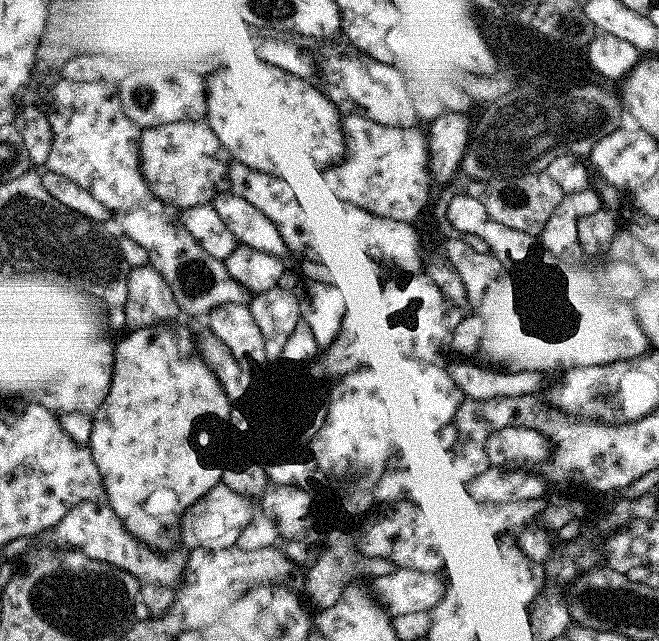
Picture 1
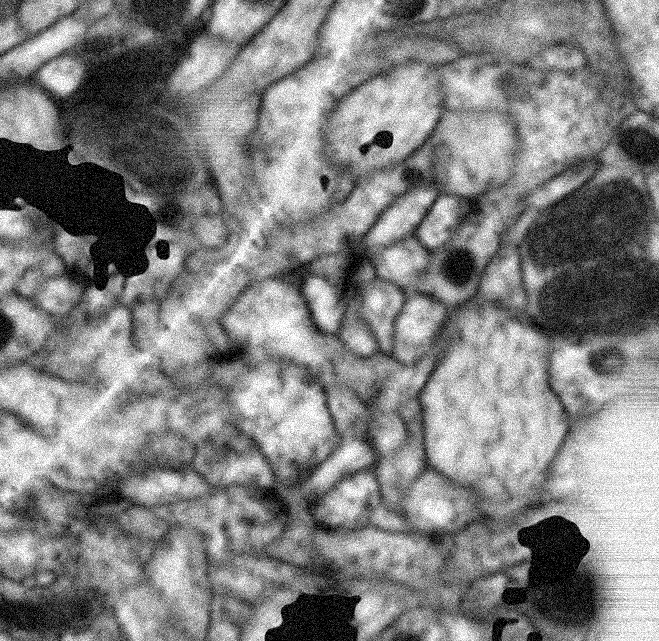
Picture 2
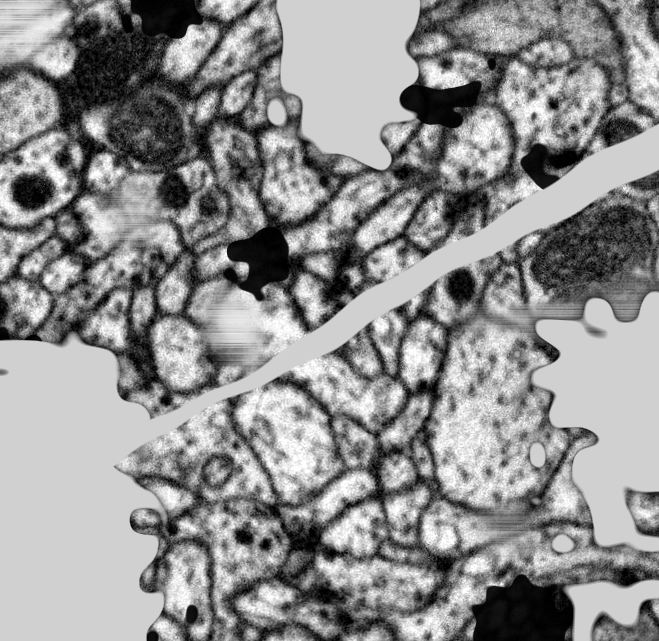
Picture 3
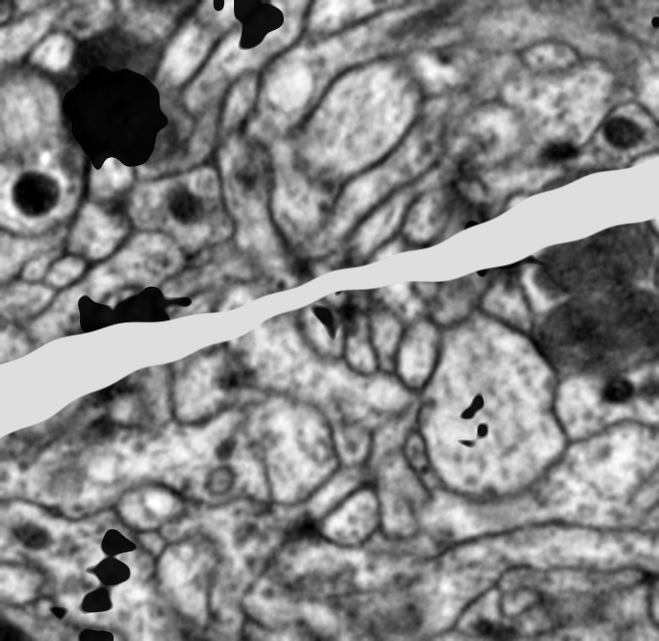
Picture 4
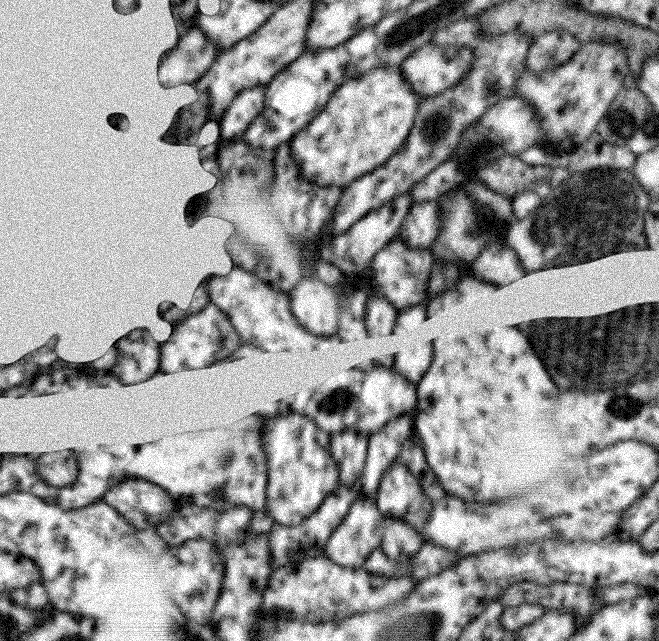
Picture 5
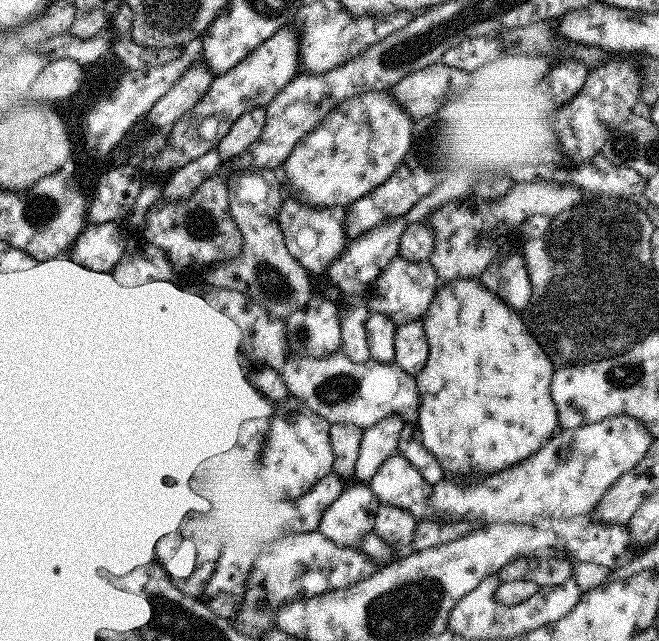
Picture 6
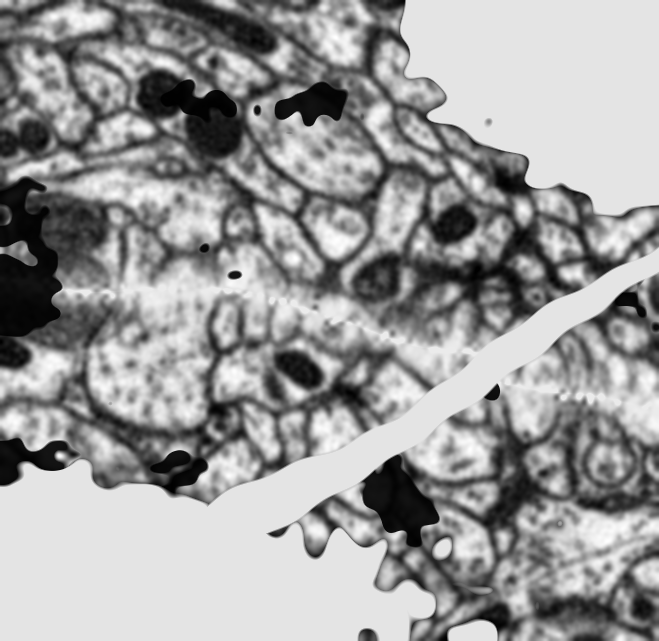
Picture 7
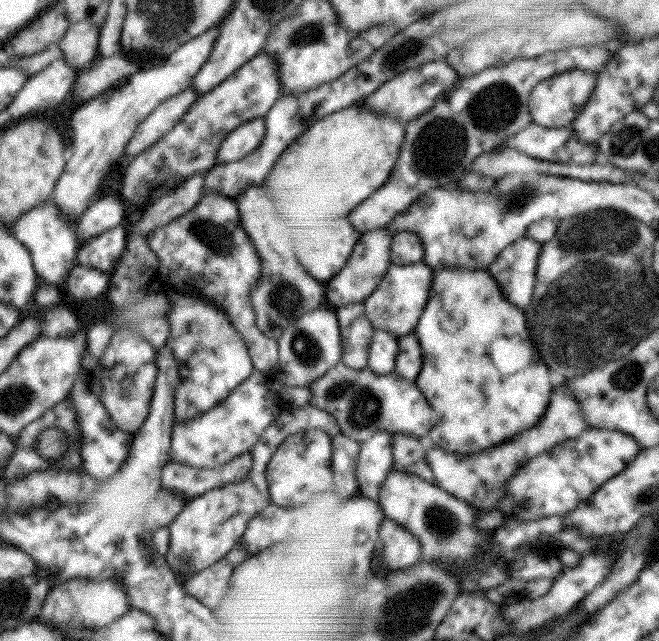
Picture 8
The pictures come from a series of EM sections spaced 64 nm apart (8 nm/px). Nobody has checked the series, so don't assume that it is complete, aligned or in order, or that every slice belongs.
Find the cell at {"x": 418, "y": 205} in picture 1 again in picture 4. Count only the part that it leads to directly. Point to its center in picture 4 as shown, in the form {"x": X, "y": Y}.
{"x": 299, "y": 208}

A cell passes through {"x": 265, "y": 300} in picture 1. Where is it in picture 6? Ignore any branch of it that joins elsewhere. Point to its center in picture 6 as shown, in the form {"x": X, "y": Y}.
{"x": 381, "y": 331}

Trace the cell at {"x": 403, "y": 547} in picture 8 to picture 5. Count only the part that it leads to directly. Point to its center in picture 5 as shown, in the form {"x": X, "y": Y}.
{"x": 397, "y": 540}

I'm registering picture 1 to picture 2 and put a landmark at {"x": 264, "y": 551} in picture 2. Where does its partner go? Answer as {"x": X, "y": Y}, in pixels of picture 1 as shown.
{"x": 373, "y": 569}

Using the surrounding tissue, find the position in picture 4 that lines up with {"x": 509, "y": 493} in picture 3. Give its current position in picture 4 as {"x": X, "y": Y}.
{"x": 505, "y": 488}

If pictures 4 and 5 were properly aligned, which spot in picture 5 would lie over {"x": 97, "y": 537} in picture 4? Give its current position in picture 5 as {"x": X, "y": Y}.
{"x": 92, "y": 530}

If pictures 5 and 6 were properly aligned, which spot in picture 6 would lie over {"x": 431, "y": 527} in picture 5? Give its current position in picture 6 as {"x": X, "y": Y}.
{"x": 426, "y": 505}

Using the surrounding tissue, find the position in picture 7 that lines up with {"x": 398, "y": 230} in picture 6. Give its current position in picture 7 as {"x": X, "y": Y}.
{"x": 252, "y": 208}

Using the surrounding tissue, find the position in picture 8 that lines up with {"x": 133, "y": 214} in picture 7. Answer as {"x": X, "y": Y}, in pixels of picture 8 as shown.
{"x": 522, "y": 229}

